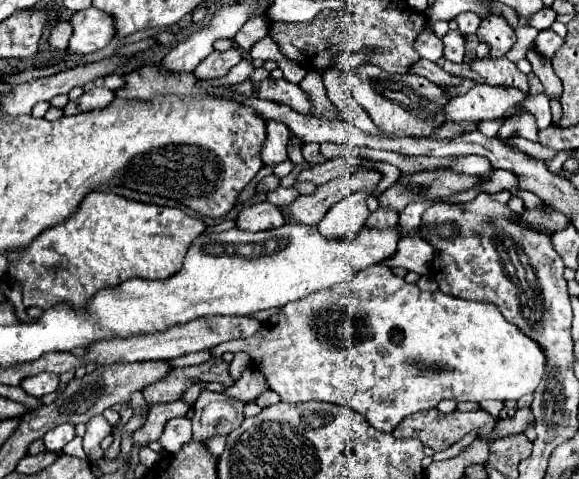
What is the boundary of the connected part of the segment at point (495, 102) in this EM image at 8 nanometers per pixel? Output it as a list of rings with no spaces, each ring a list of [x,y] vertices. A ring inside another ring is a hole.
[[[478,84],[472,92],[450,100],[444,106],[446,122],[480,122],[502,118],[510,108],[522,104],[530,94],[518,88]]]

